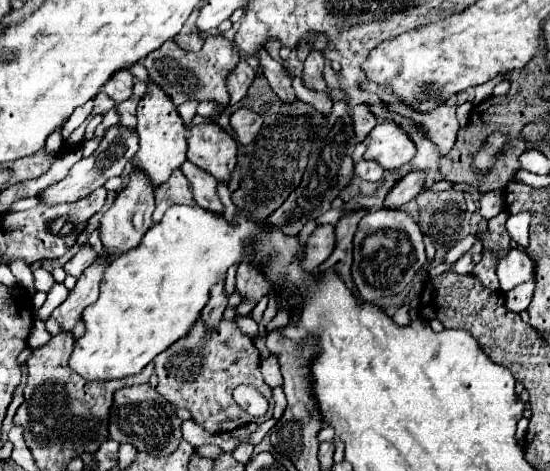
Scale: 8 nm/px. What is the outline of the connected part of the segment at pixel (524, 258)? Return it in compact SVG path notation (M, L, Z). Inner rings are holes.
M517 247L509 249L507 255L499 257L499 269L497 269L497 277L501 281L501 291L507 293L513 287L533 281L533 261L525 251L519 251Z

